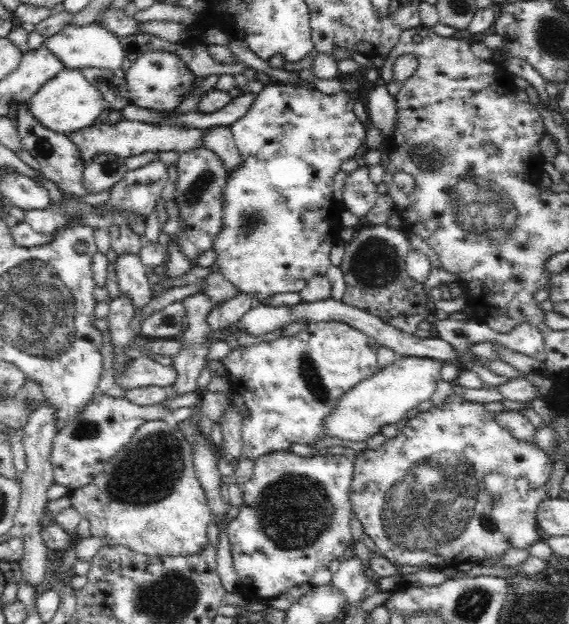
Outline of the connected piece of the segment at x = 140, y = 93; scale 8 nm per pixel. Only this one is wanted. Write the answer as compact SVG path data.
M151 51L133 56L132 62L133 64L126 71L126 82L131 104L141 108L165 112L176 110L195 79L195 74L183 64L183 61L167 51Z

